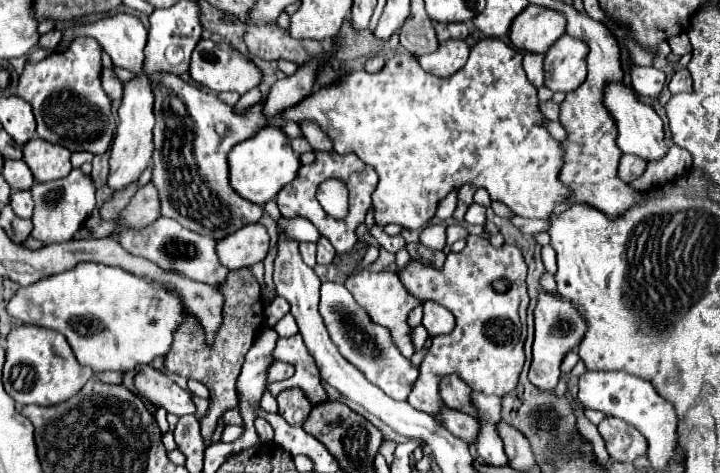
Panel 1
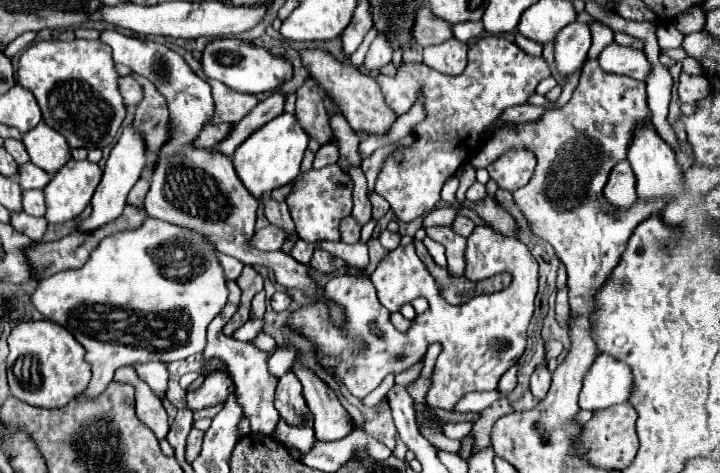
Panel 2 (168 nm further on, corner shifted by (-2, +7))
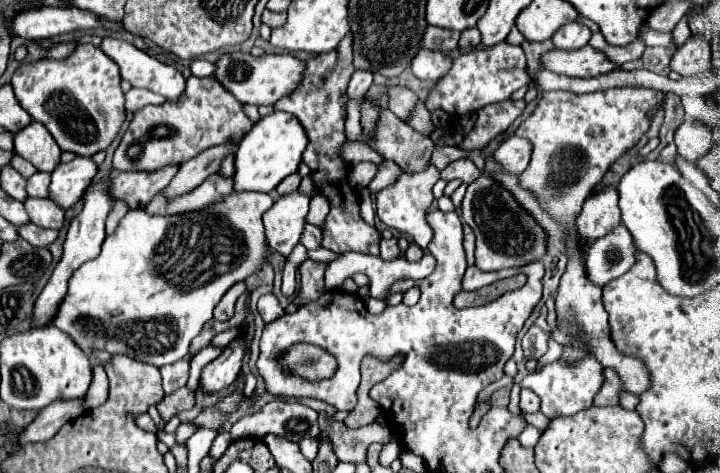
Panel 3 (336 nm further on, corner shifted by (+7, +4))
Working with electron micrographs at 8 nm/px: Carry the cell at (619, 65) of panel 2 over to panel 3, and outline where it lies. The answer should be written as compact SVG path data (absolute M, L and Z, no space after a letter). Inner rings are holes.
M585 45L583 49L577 49L577 51L555 49L543 55L541 63L545 69L567 77L597 77L619 69L615 61L611 61L605 53L593 49L591 45Z

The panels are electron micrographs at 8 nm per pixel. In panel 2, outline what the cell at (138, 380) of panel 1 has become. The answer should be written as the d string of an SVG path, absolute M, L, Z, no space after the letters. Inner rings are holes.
M214 370L204 378L204 382L198 390L186 394L186 402L188 402L190 410L202 410L202 408L208 408L208 406L224 404L230 392L232 392L230 372Z

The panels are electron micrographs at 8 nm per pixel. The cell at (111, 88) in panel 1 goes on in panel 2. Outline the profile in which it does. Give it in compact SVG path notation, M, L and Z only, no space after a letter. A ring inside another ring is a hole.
M122 76L118 84L120 84L120 94L128 106L136 106L144 98L142 86L132 76Z

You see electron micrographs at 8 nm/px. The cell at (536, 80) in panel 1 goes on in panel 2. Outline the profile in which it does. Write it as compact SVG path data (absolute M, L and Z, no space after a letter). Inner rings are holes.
M516 32L516 44L526 52L526 54L532 54L532 56L540 56L542 54L542 46L526 36L522 36L520 32Z

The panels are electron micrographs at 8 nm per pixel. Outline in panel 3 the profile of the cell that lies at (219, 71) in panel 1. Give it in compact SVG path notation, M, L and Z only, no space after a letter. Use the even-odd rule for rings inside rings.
M233 53L221 55L221 59L215 63L215 79L231 91L241 103L249 105L275 105L281 97L289 95L301 81L305 63L295 59L293 55L261 55L253 57L245 53L245 59L235 59Z

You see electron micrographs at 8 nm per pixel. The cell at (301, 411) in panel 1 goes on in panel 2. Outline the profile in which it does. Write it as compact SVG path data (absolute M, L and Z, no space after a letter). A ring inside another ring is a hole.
M286 372L276 386L276 402L274 402L280 418L298 428L312 428L314 418L302 396L302 384L294 372Z

